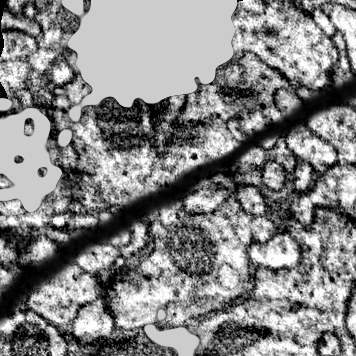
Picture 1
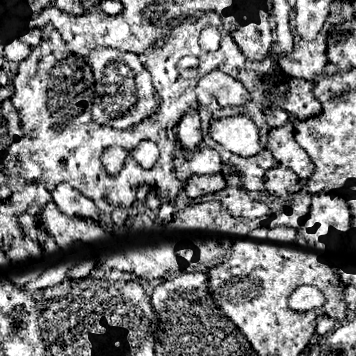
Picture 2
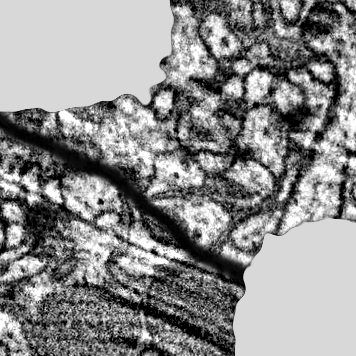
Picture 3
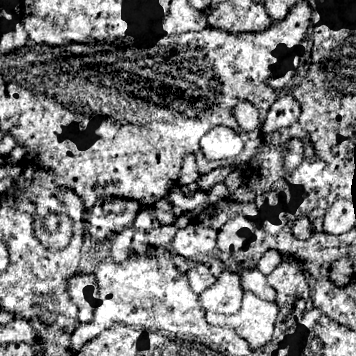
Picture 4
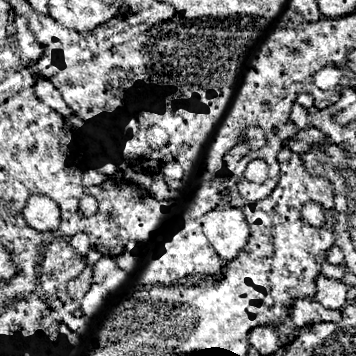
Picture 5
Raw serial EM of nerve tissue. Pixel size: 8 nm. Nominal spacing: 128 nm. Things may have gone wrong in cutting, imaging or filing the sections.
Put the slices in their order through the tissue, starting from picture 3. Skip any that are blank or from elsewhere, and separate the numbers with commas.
3, 2, 1, 5, 4

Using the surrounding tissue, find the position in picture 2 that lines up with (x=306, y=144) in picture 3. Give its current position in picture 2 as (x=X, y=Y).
(x=332, y=153)

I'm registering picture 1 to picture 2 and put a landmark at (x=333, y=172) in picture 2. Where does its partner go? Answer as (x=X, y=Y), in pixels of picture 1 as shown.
(x=348, y=175)

